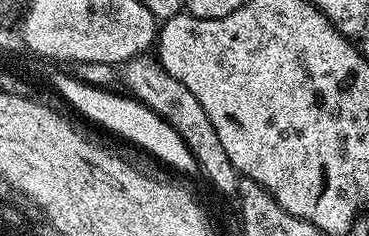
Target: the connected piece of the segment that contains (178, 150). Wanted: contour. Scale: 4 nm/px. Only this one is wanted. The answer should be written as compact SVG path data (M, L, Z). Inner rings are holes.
M67 71L54 73L50 82L76 111L90 121L140 146L156 159L188 176L199 173L196 158L188 150L188 146L185 146L180 134L173 130L169 122L161 119L151 108L144 106L134 97L123 93L116 94L114 90L105 87L88 85Z

